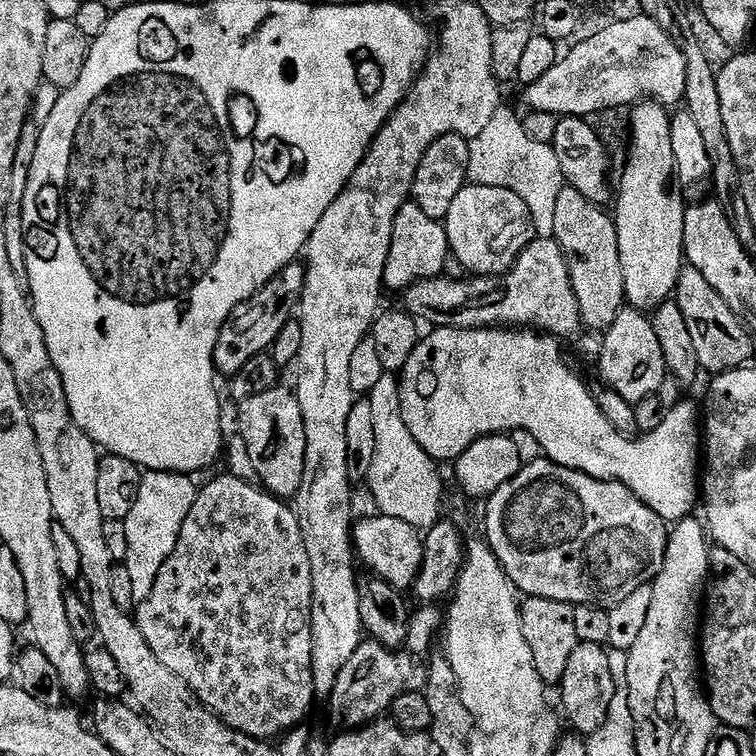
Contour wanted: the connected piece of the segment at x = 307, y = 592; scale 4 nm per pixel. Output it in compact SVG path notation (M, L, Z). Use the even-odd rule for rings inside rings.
M220 476L208 485L201 487L196 494L194 506L186 514L186 522L182 522L182 534L162 570L154 578L154 588L146 599L139 601L134 612L136 624L142 630L142 638L150 642L150 650L154 650L154 658L166 666L166 670L174 670L182 682L192 691L193 696L218 717L227 728L257 738L279 737L296 724L308 712L314 701L312 691L312 626L310 613L312 610L312 591L310 590L310 570L306 558L306 546L302 542L302 534L298 526L298 518L291 507L288 508L283 499L265 492L263 487L255 483L247 484L236 476Z

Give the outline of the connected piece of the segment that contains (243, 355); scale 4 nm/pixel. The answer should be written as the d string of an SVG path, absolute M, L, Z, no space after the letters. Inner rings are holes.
M300 262L286 265L277 276L270 278L270 282L266 282L264 288L259 288L252 297L233 310L218 334L218 342L212 355L217 373L221 377L236 377L246 366L246 362L271 349L274 338L278 338L282 326L286 326L294 309L299 305L300 295L304 289L304 270L305 265Z

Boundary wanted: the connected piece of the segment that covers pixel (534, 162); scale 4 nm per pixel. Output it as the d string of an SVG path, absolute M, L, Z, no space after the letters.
M502 106L494 114L494 118L490 118L486 130L482 130L482 134L478 134L472 139L468 149L470 150L469 181L474 184L505 188L518 194L518 198L522 198L522 202L526 202L526 206L530 210L535 235L540 238L554 237L554 210L558 203L558 194L566 185L562 170L558 166L558 158L554 158L551 143L544 141L543 144L542 141L535 140L526 129L520 128L519 118L508 109L508 106Z

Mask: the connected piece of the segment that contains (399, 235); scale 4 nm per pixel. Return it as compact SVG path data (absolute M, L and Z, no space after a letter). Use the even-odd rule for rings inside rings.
M403 204L398 210L398 218L394 218L390 254L386 258L384 271L384 288L393 288L396 294L400 294L419 280L437 279L443 273L440 271L447 266L448 260L450 264L447 227L441 221L429 218L423 210L418 210L416 204Z

